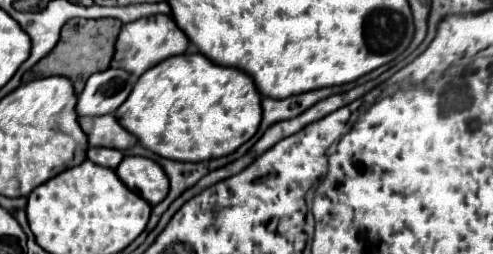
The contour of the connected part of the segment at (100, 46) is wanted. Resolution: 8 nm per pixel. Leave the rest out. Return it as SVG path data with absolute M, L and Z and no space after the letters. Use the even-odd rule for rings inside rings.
M72 19L62 27L60 41L52 49L52 75L62 75L72 81L74 91L80 93L84 87L84 81L102 69L110 67L112 55L114 55L114 43L120 33L122 23L118 19ZM72 39L78 47L72 47Z

